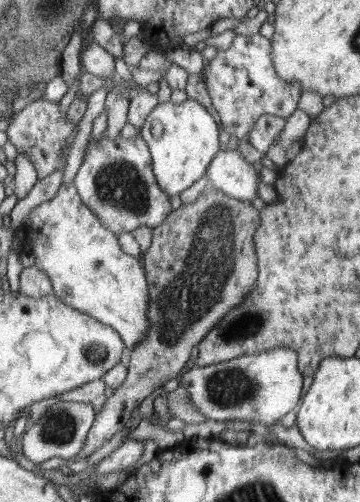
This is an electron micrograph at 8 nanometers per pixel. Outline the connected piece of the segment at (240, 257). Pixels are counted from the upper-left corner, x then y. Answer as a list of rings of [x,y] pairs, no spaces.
[[[208,187],[192,203],[180,206],[182,216],[176,222],[164,222],[154,230],[152,246],[142,254],[145,262],[146,278],[149,278],[149,320],[151,330],[134,350],[127,353],[127,378],[114,389],[114,393],[106,399],[102,411],[95,416],[92,428],[88,432],[86,441],[78,453],[78,458],[86,458],[108,441],[123,427],[130,424],[132,412],[138,409],[141,402],[152,394],[156,388],[182,374],[191,365],[192,348],[201,345],[201,342],[225,318],[230,310],[245,302],[250,290],[257,284],[260,267],[257,265],[256,243],[253,234],[261,228],[262,209],[254,206],[253,201],[239,201],[230,198],[222,190]]]

